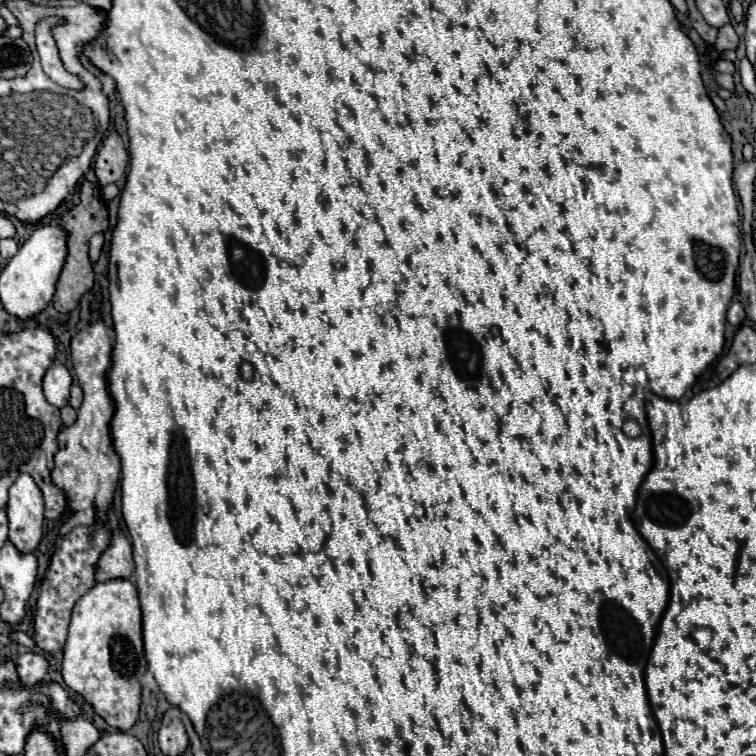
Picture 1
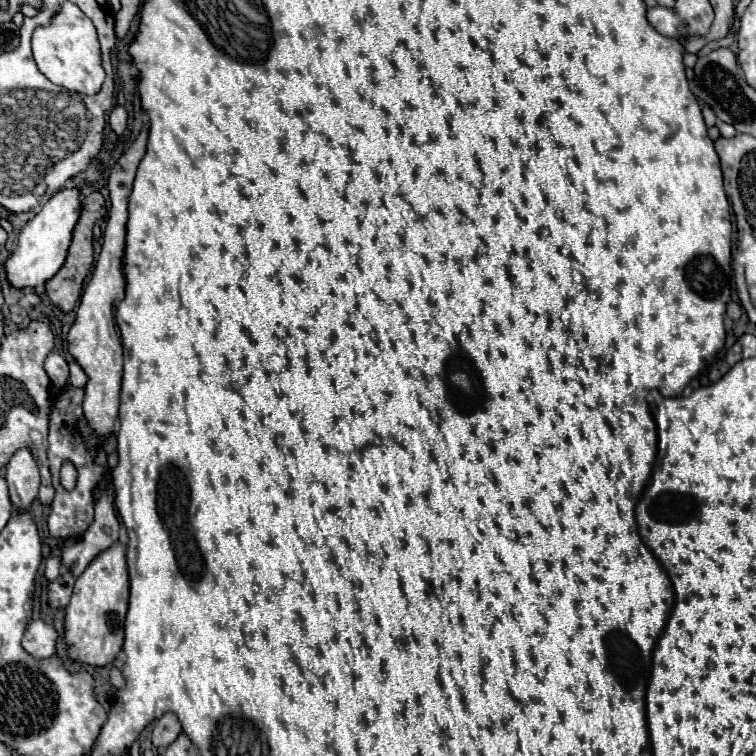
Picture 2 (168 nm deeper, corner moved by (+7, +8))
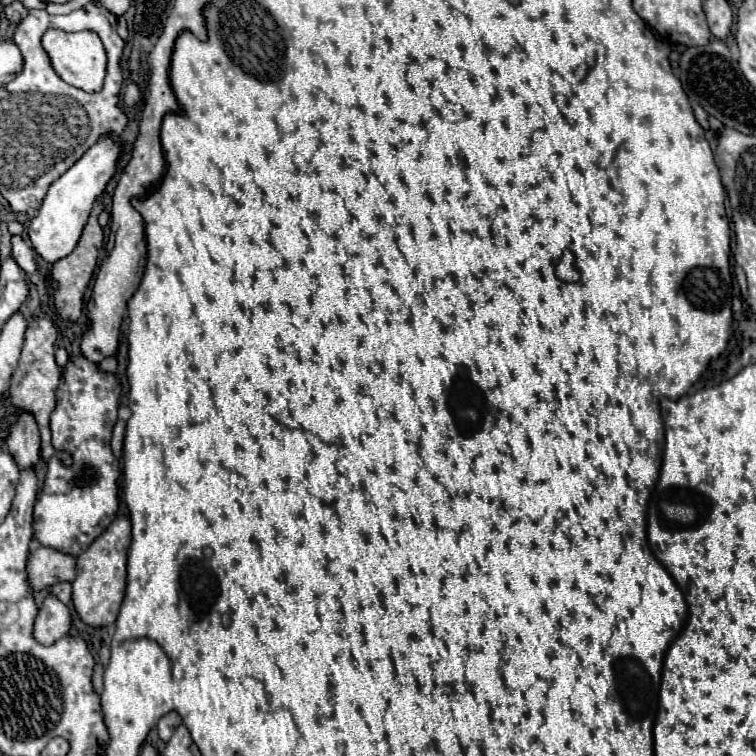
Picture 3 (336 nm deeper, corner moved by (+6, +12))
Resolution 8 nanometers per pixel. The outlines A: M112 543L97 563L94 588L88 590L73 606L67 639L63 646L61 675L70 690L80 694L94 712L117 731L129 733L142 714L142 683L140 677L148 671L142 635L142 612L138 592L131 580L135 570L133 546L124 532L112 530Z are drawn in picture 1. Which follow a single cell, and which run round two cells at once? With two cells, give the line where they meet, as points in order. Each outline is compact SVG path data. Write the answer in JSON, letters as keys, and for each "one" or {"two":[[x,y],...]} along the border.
{"A":{"two":[[130,579],[114,578],[97,583]]}}

